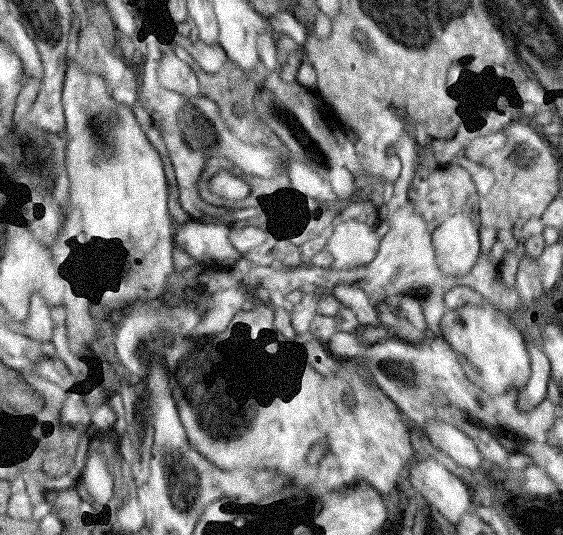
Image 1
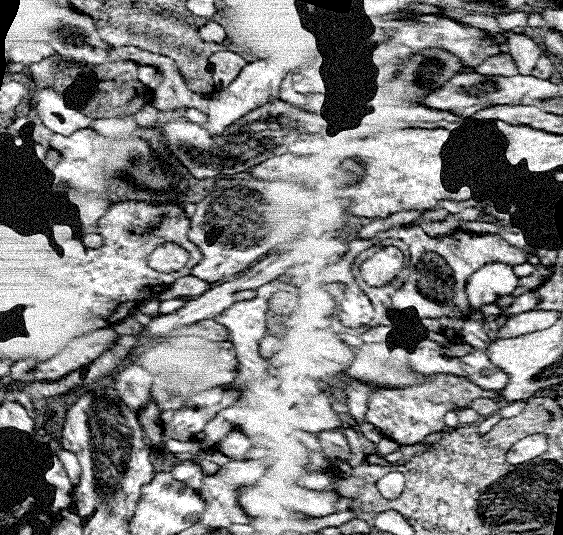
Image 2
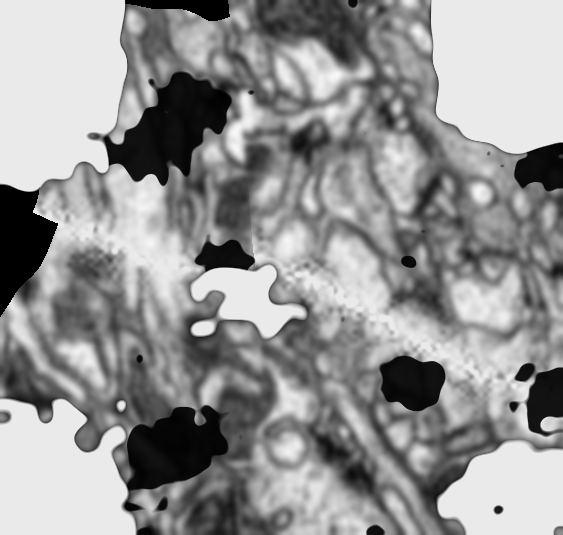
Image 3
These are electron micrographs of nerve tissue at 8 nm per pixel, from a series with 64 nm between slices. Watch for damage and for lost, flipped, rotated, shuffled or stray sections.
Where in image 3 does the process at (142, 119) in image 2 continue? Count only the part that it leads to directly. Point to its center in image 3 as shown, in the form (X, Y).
(167, 518)

